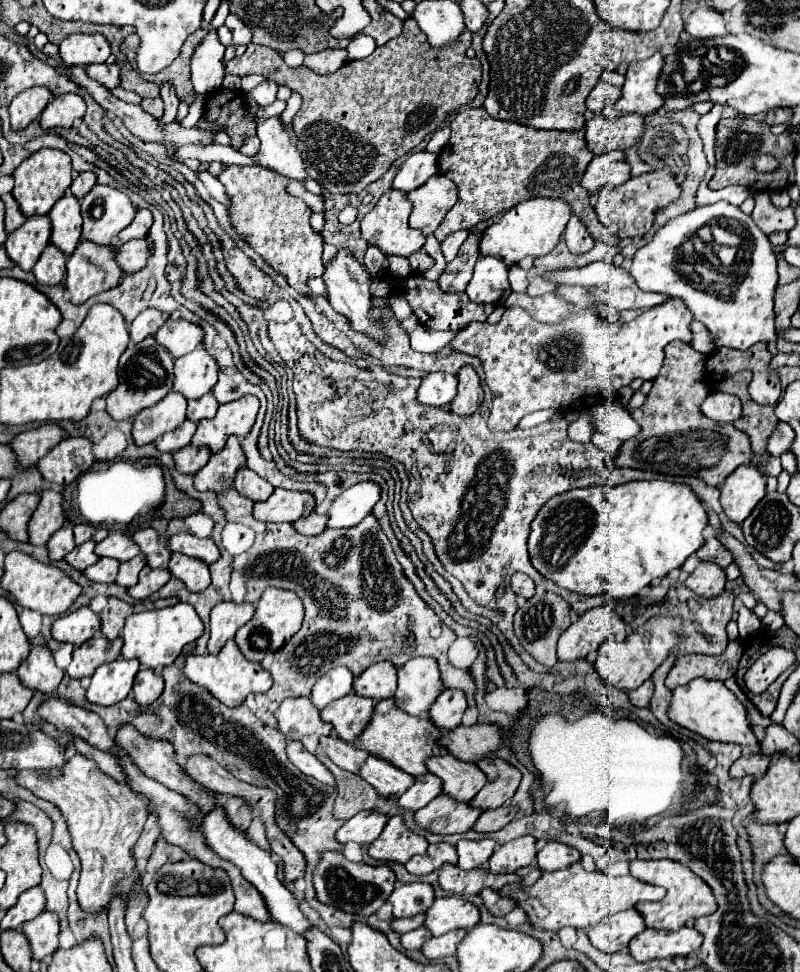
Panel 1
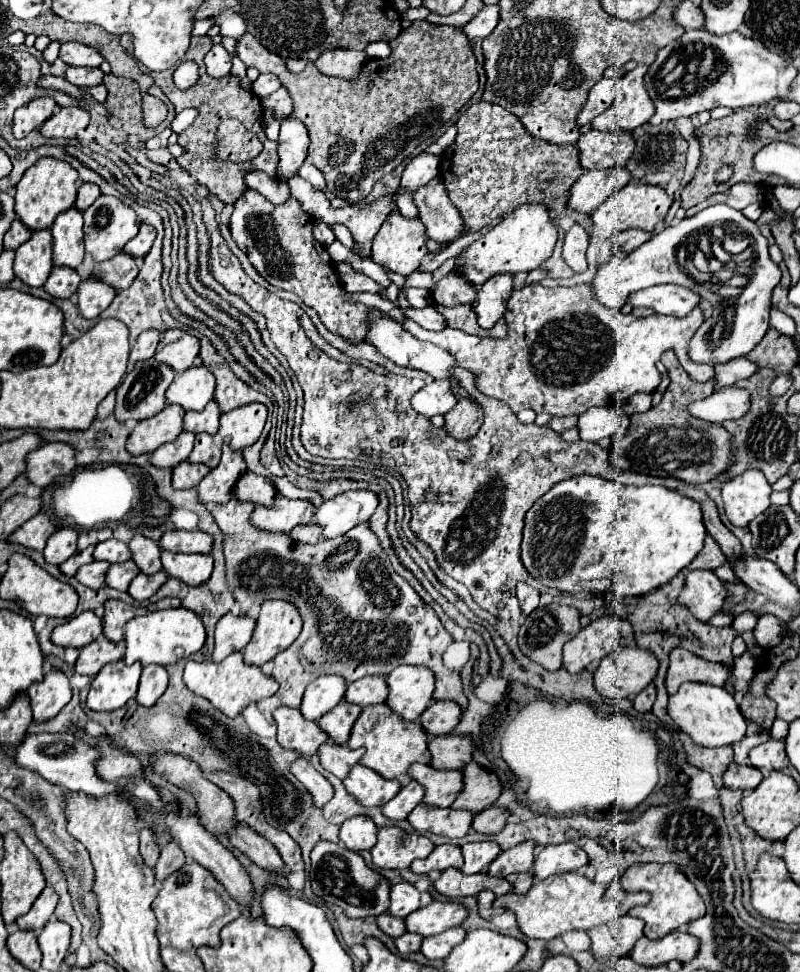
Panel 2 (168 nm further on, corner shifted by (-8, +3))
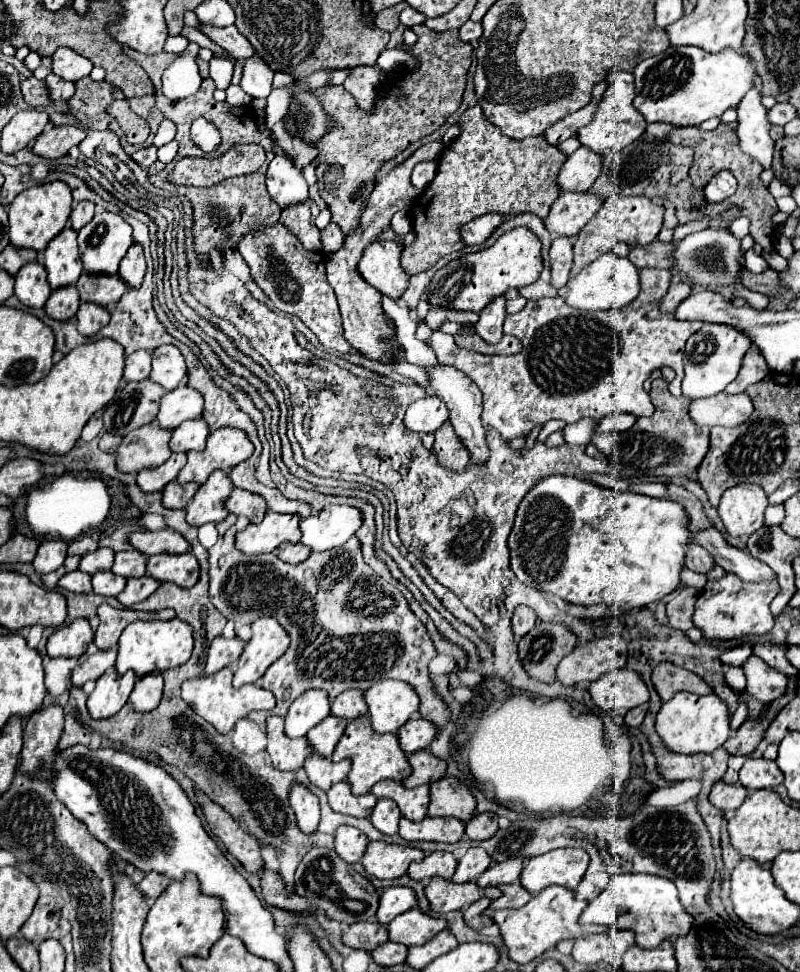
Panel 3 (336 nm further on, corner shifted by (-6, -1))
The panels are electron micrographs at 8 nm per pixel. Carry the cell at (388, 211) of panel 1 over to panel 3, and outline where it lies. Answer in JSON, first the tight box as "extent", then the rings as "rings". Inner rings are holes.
{"extent":[357,240,411,298],"rings":[[[377,240],[365,248],[357,270],[379,292],[401,298],[411,278],[401,266],[401,252],[403,248],[395,240]]]}

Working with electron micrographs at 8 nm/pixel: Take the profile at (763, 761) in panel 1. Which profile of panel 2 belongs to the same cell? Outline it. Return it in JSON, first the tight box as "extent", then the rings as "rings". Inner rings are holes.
{"extent":[723,764,763,790],"rings":[[[731,764],[723,774],[723,786],[729,790],[753,790],[761,780],[763,780],[761,770],[741,764]]]}

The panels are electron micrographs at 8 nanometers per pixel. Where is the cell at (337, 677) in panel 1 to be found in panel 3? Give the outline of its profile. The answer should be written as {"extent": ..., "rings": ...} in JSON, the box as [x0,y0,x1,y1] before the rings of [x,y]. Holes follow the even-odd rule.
{"extent":[285,688,331,738],"rings":[[[321,688],[307,690],[289,708],[285,716],[285,734],[289,738],[305,736],[313,726],[331,714],[329,694]]]}

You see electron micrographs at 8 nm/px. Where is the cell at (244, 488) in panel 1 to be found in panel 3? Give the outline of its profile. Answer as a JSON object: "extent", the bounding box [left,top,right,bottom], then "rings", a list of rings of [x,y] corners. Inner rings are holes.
{"extent":[225,488,267,524],"rings":[[[235,488],[231,492],[231,496],[227,498],[225,502],[225,508],[233,514],[243,514],[247,516],[251,522],[259,524],[267,512],[267,502],[259,496],[259,494],[253,494],[253,492],[247,492],[247,490],[241,490],[241,488]]]}

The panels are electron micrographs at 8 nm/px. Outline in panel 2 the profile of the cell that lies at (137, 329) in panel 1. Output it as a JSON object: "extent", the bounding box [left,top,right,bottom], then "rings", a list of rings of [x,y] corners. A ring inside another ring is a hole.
{"extent":[129,330,159,364],"rings":[[[147,330],[147,332],[143,332],[143,334],[137,338],[135,346],[131,348],[129,362],[135,364],[135,362],[143,362],[143,360],[151,358],[151,356],[155,354],[157,344],[159,344],[159,332],[157,332],[157,330]]]}

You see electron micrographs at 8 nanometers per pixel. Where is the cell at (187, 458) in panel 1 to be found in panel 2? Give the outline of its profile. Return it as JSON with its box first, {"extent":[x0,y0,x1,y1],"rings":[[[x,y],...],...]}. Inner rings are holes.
{"extent":[173,462,209,490],"rings":[[[181,462],[177,468],[173,468],[173,488],[175,490],[187,490],[195,488],[203,476],[209,472],[205,464],[191,464],[191,462]]]}

